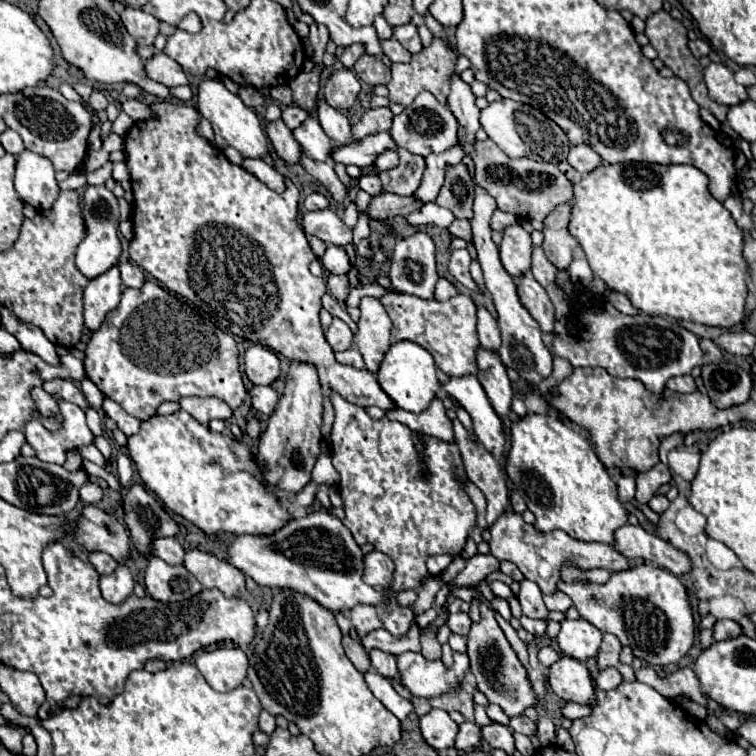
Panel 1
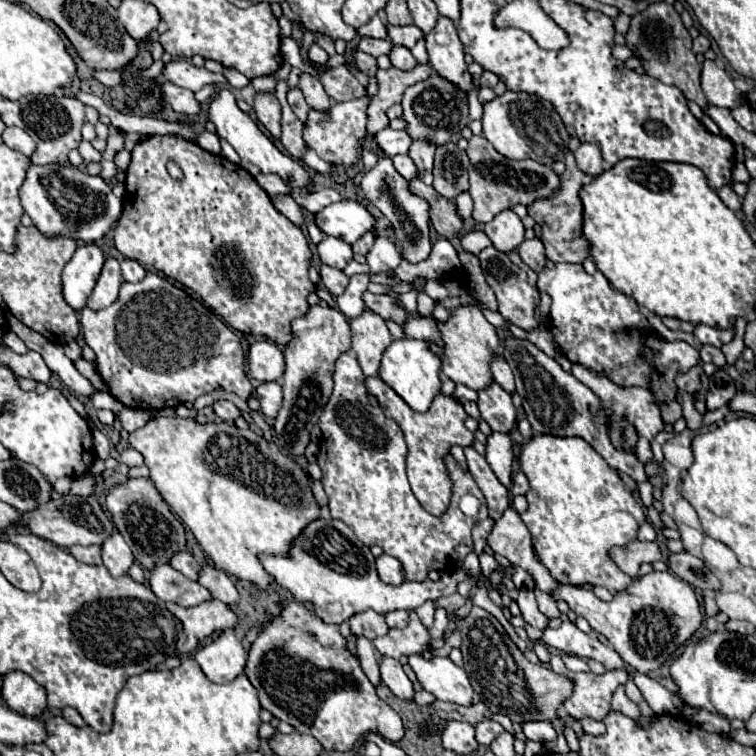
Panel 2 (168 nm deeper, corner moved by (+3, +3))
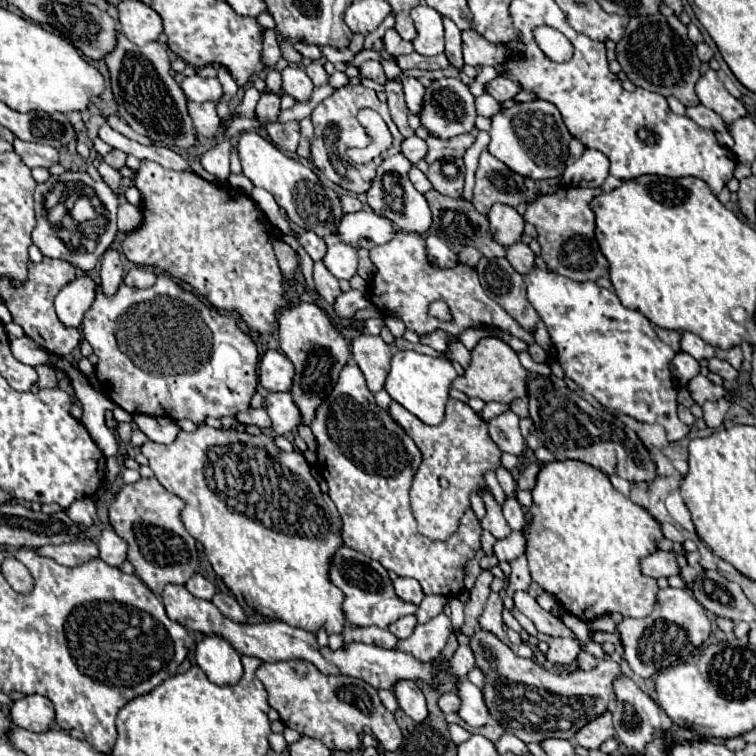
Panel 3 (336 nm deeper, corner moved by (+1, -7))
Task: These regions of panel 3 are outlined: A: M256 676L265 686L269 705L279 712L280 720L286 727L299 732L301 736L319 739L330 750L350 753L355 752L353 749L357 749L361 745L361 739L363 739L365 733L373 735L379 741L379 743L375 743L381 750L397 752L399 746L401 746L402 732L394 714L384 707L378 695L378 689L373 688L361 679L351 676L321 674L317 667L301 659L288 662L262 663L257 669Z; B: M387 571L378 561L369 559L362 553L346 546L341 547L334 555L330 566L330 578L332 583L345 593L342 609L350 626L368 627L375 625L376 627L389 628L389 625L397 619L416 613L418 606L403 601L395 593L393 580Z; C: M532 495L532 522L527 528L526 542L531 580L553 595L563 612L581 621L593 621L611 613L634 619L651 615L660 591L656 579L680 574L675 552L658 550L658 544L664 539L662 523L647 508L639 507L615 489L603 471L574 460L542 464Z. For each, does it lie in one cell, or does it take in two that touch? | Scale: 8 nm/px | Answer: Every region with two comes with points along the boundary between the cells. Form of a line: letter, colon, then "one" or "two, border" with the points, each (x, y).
A: one
B: one
C: two, border (658, 550), (648, 554), (639, 562), (640, 570), (655, 579)

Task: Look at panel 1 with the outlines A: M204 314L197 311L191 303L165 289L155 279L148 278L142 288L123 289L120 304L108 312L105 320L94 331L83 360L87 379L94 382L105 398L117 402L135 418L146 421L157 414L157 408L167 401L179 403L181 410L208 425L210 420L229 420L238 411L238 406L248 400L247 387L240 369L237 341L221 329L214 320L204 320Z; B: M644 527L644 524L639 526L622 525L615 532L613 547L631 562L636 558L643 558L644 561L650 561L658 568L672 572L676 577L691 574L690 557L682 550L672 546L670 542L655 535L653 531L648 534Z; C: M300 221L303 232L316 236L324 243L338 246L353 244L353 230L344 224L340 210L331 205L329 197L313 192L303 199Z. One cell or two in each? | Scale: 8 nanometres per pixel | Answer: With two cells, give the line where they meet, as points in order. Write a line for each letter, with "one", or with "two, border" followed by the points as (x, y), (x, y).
A: two, border (179, 402), (187, 395), (214, 396), (220, 398), (234, 412)
B: one
C: two, border (331, 206), (317, 209), (304, 211)

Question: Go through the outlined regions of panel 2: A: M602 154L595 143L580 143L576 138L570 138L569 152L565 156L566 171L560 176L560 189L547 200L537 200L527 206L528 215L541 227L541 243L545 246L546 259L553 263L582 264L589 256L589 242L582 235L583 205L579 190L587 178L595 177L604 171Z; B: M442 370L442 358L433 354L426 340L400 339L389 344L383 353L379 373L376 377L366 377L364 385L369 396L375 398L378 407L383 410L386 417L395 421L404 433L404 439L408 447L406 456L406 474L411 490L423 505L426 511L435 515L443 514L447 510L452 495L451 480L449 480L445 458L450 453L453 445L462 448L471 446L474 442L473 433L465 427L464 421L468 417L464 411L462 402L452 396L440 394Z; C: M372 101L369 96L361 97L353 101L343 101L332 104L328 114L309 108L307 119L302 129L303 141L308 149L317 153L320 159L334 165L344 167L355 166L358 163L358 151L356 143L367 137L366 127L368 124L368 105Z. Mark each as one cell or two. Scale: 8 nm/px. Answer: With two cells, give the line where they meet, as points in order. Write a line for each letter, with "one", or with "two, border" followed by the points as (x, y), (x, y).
A: two, border (581, 143), (573, 151), (573, 157), (576, 166), (587, 177)
B: two, border (378, 376), (418, 412), (426, 410), (432, 399), (439, 394)
C: one

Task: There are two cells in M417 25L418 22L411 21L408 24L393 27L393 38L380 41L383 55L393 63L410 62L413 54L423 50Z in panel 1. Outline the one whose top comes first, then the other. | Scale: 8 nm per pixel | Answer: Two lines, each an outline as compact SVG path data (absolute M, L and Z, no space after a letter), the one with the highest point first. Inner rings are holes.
M411 21L408 24L393 27L394 39L398 40L411 54L418 54L423 50L417 25L418 22Z
M393 38L381 40L380 46L382 48L383 55L386 55L388 59L393 63L406 64L411 61L412 55L398 40Z

